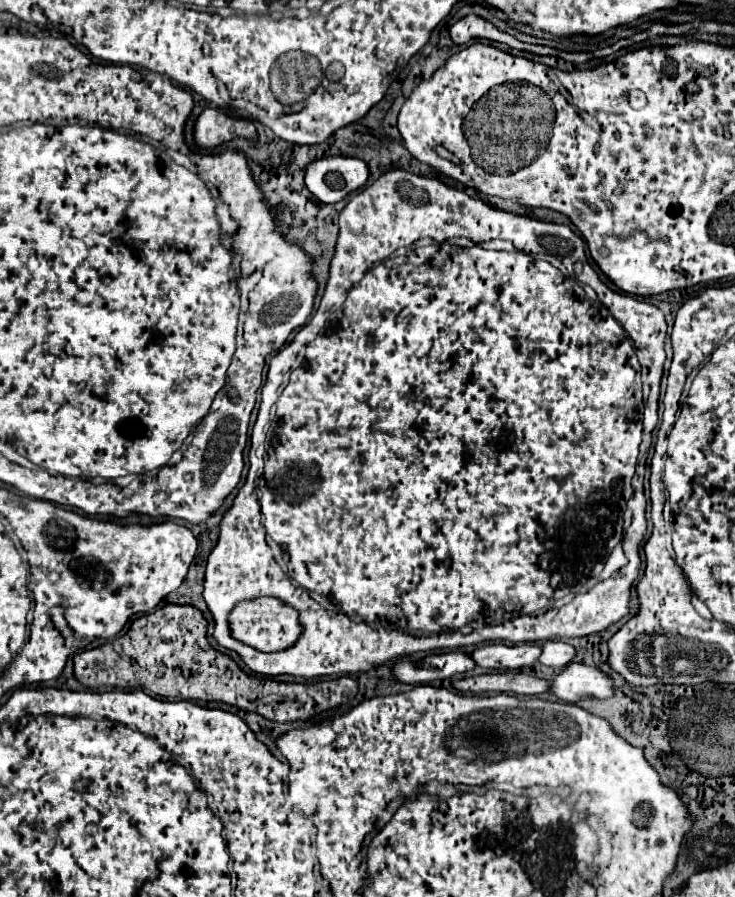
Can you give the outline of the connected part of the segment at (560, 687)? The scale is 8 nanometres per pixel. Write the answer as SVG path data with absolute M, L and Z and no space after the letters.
M573 662L553 678L553 694L563 702L579 702L583 698L607 700L615 694L615 686L613 678L601 668Z

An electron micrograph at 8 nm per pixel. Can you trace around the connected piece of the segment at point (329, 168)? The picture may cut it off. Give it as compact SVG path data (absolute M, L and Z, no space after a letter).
M331 156L315 160L307 166L305 184L325 204L335 204L347 194L363 188L369 178L369 168L359 158Z

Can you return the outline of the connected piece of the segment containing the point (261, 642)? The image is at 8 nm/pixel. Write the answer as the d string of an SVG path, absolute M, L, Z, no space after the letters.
M261 597L255 602L241 602L241 606L235 606L233 614L229 616L229 622L231 622L231 632L235 639L249 644L261 652L285 650L285 648L293 646L293 642L301 634L297 612L283 602L269 600L269 597Z

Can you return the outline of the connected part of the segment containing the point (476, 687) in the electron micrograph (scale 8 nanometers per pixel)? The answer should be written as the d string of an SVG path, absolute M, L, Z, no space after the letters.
M497 672L497 674L485 674L485 676L471 676L453 682L453 686L461 692L513 692L523 696L535 696L541 692L551 690L549 680L535 678L531 674L517 674L517 672Z

